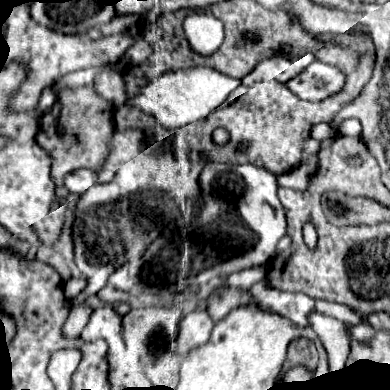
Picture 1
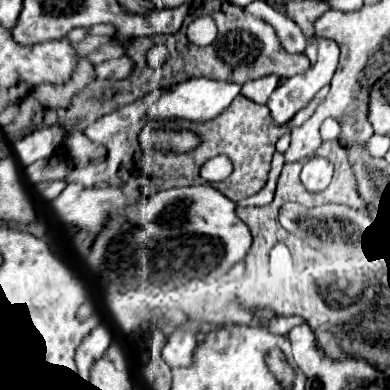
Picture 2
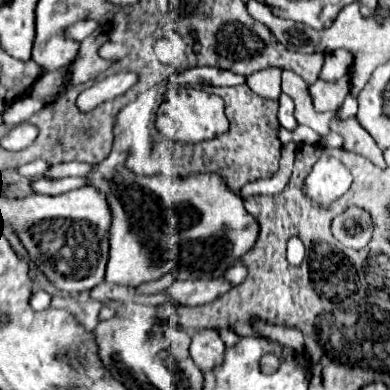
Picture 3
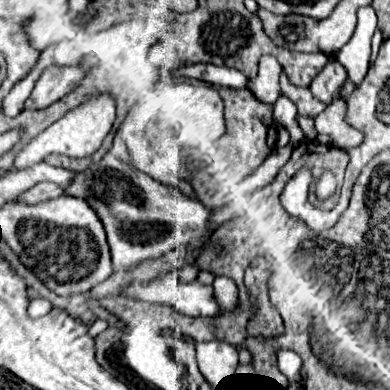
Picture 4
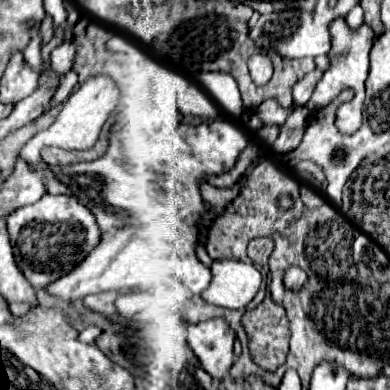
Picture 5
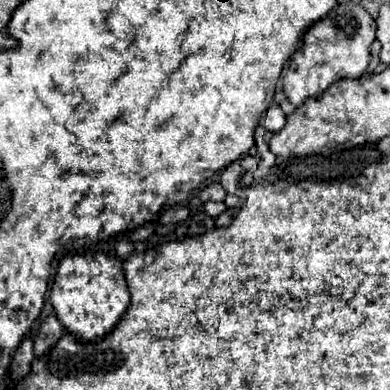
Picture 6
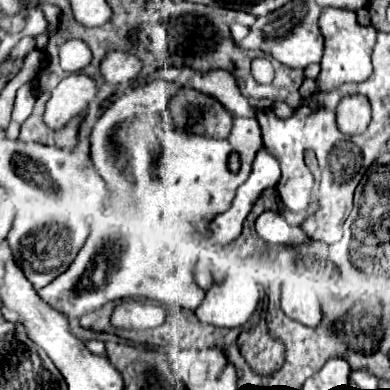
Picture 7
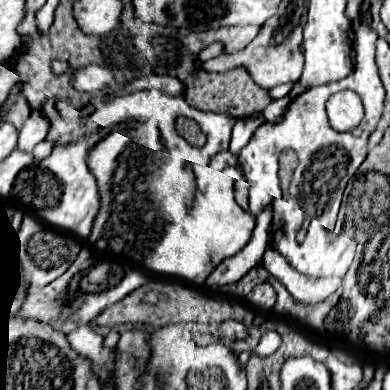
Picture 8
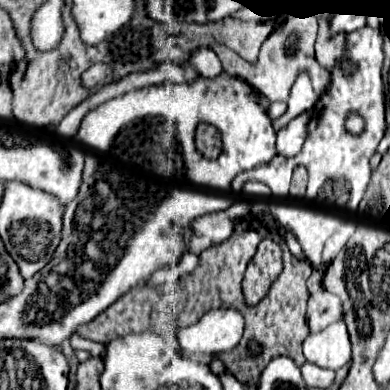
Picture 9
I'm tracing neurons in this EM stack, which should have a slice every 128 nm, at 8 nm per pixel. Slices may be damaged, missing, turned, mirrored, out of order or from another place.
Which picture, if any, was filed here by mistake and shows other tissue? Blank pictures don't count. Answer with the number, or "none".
6

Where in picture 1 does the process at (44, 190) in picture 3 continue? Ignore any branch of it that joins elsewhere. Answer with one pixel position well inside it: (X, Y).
(80, 182)

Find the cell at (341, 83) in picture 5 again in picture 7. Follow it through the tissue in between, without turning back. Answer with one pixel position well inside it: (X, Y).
(348, 45)

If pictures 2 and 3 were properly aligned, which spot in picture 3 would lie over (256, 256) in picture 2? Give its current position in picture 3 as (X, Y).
(277, 250)

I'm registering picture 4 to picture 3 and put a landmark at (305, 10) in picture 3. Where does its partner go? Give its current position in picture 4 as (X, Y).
(310, 3)

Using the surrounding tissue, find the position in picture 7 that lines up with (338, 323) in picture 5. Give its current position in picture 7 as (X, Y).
(339, 342)

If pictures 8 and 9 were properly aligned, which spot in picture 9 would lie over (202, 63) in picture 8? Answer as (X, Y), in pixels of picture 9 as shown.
(220, 58)

